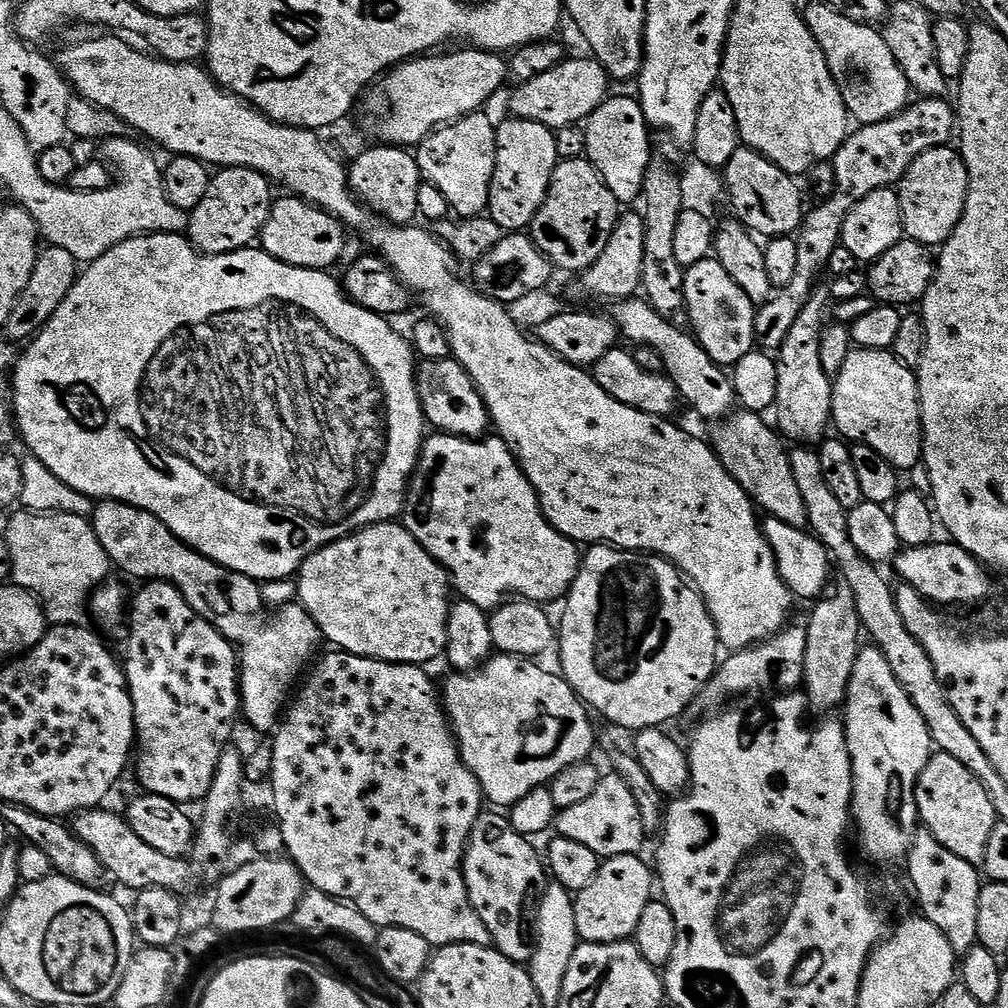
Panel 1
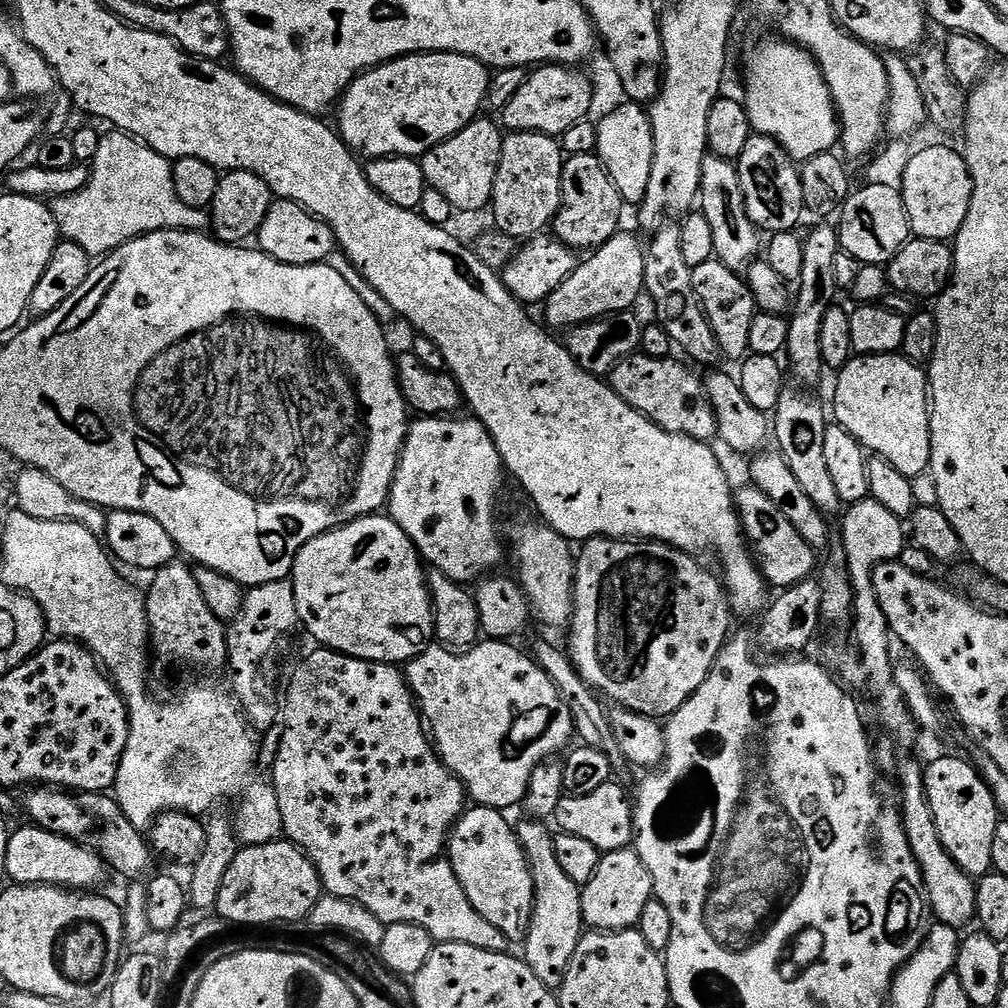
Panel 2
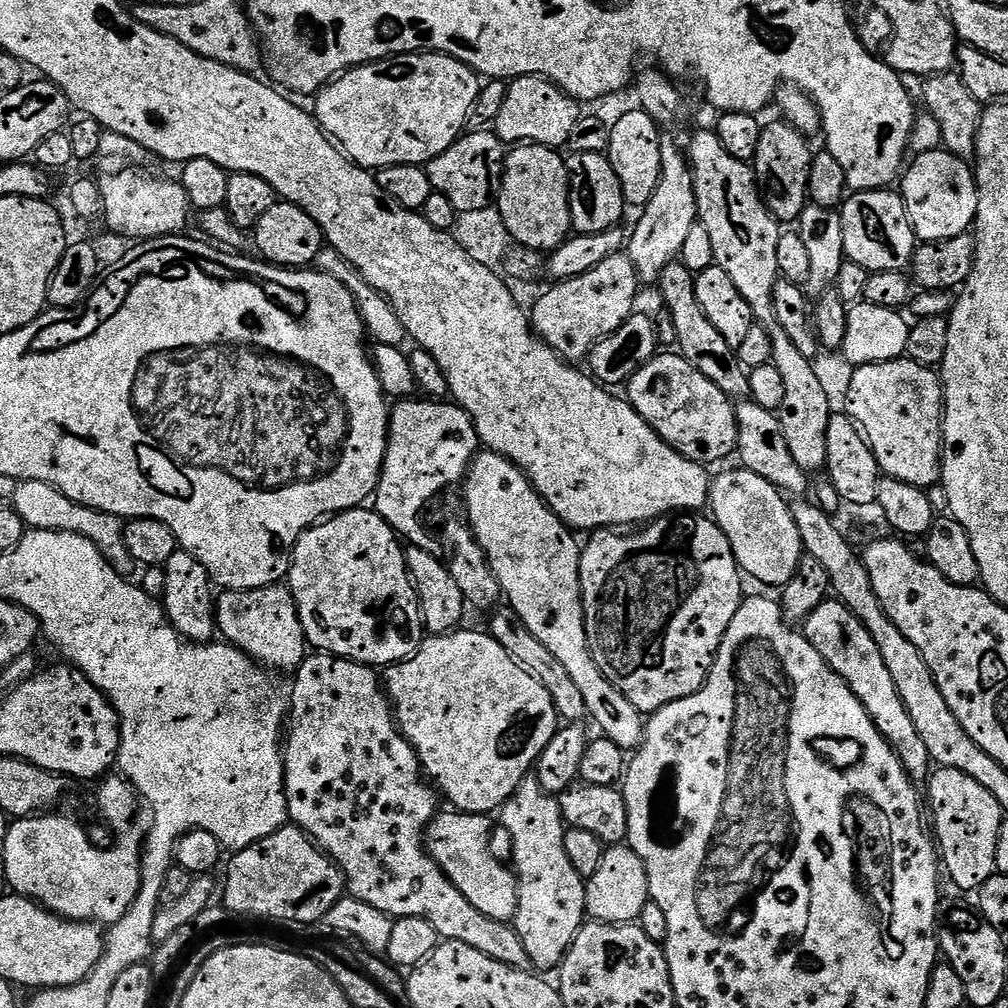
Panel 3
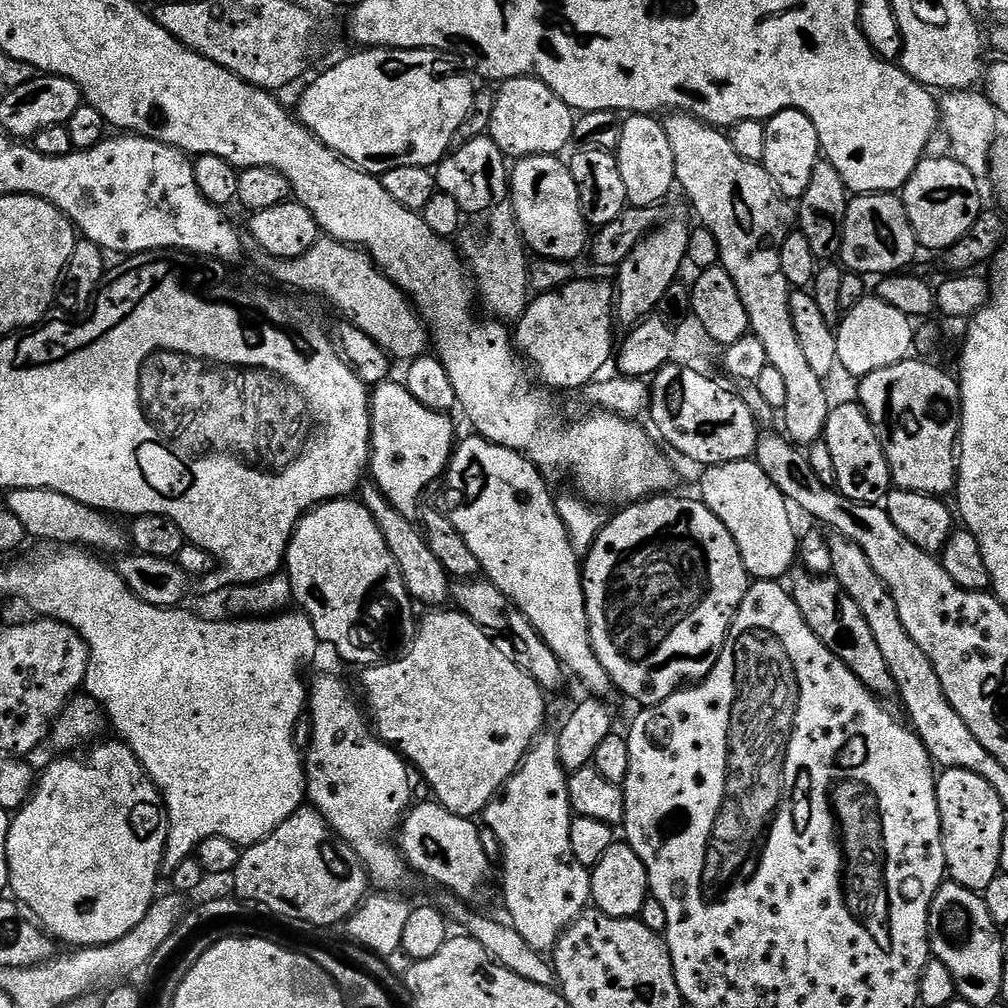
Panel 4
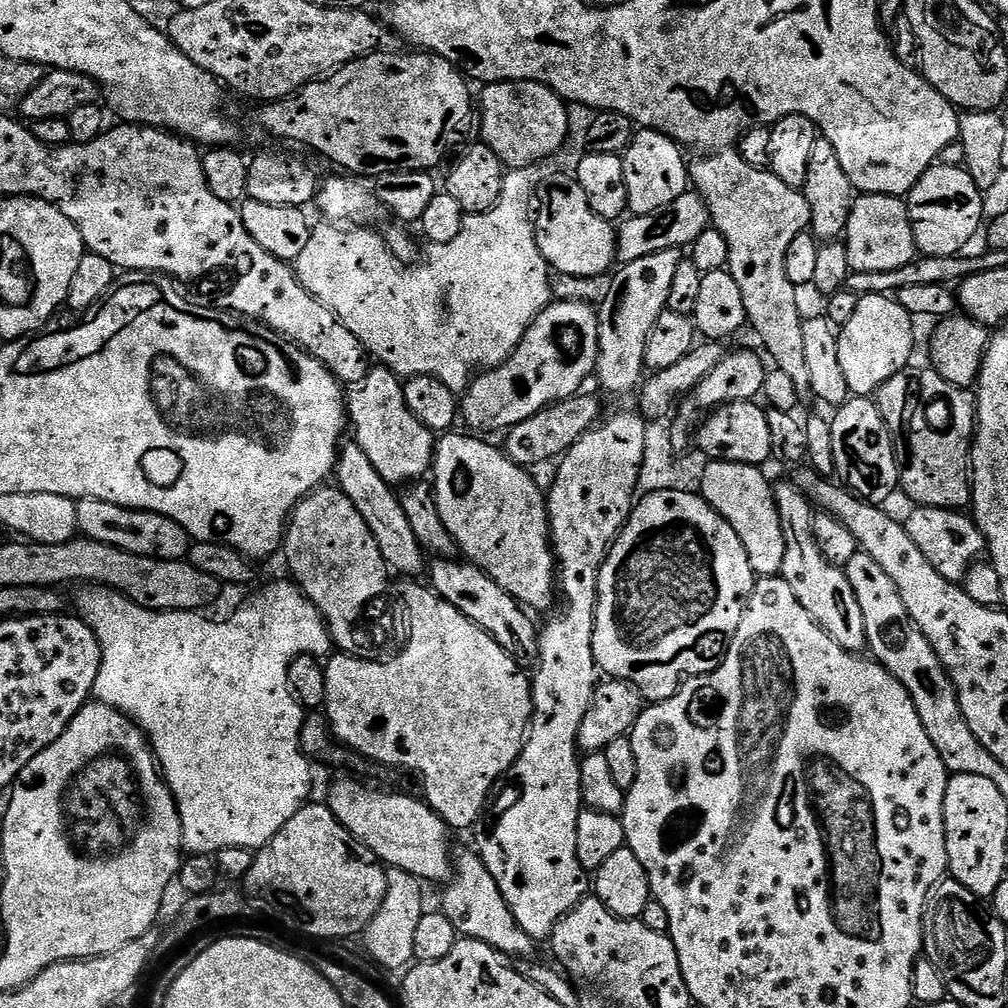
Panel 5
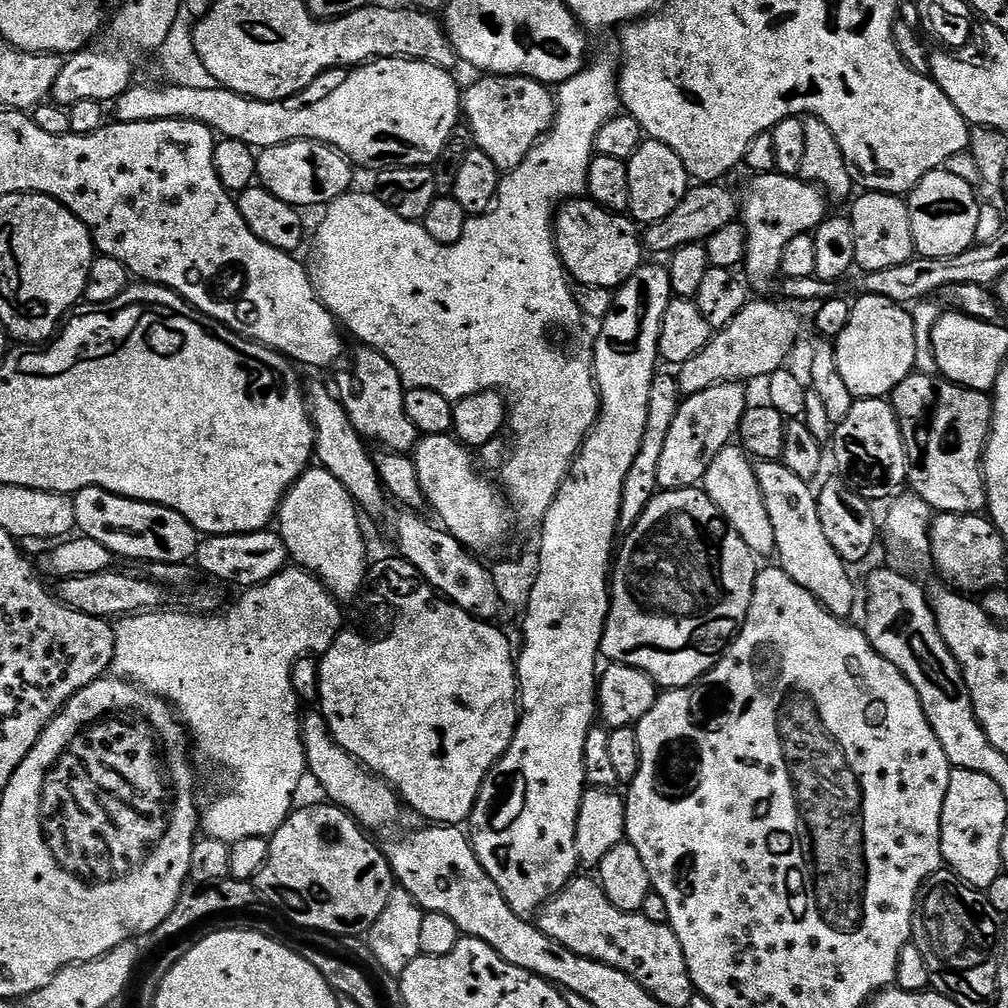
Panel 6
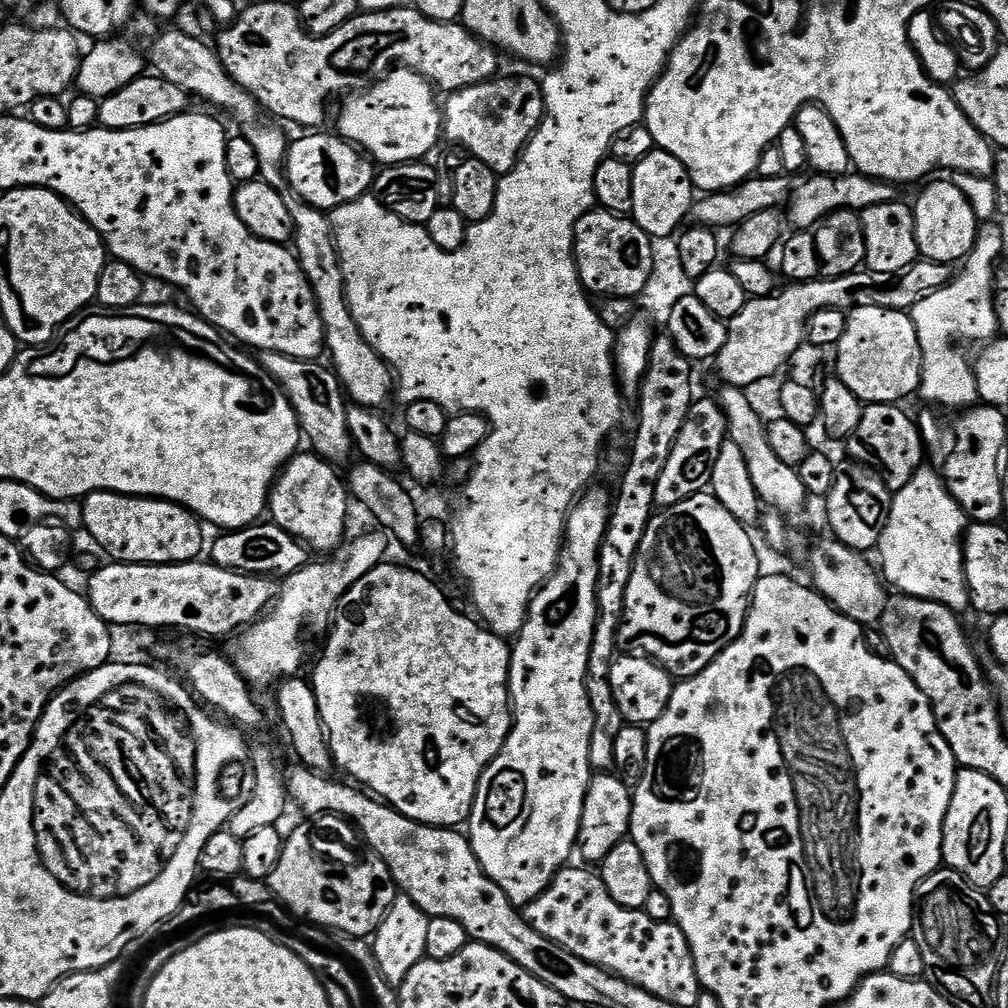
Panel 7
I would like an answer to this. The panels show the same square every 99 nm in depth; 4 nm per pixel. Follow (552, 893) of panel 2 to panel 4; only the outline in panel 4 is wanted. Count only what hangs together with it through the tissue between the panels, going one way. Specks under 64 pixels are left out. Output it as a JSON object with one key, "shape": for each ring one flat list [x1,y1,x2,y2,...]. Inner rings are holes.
{"shape":[[544,734,537,739,536,743,529,748,528,753,524,756,519,768,512,777,504,784,503,788,496,793,495,798,489,802,487,808,482,813,482,820,492,827,492,832,496,835,498,843,504,847,504,904,508,907,507,919,510,921,511,927,518,930,518,934,522,934,522,938,526,938,526,942,530,942,530,946,535,952,551,953,555,949,556,943,560,940,560,936,569,926,589,907,592,898,592,874,589,869,582,866,582,862,578,862,578,858,574,858,574,850,570,847,570,826,574,819,574,813,570,806,570,798,568,797,568,778,569,773,564,771,560,759,558,758,558,742,556,736]]}

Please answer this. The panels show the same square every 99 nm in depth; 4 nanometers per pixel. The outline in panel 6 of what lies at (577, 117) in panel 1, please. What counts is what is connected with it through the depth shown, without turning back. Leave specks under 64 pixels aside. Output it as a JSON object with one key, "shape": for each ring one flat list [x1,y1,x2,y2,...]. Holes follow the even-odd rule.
{"shape":[[491,74,481,75,480,80,473,82,469,88,465,87,462,92,462,116,468,120,468,128,472,131,472,140,475,147,494,166,500,169,501,173,507,174,514,171,530,154,530,150,536,147,548,129,551,128,556,117,556,97,553,89,546,84,539,84,536,80,531,80,525,76,493,76]]}

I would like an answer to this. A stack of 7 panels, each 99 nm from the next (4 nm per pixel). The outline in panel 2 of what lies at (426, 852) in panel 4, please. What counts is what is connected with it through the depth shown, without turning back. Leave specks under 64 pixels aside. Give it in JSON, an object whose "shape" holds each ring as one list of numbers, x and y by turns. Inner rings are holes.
{"shape":[[469,807,452,828,446,855,474,910,478,910,478,914,482,914,482,918,486,918,486,922,490,922,494,930,502,930,508,941,522,942,528,937,530,930,530,918,536,905,536,891,524,848,520,844,520,839,516,837,516,828,504,816,507,815,499,808]]}

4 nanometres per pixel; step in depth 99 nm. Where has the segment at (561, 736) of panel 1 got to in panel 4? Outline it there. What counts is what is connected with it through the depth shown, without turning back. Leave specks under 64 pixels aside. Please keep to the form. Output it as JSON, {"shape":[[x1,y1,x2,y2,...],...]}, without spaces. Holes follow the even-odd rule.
{"shape":[[448,610,429,611,432,613,425,620,423,617,419,621,416,635,411,643,407,645,403,655,382,664,373,664,365,667,361,671,364,673,360,676,360,684,364,687,365,701,363,700,363,703,366,705,366,712,370,717,370,723,376,735,385,744,395,748,415,771,417,768,424,775,425,782,432,787,432,792,436,795,433,797,446,810,450,810,456,816,476,818,483,813,489,802,495,798,496,793,503,788,505,782,514,775,516,769,523,762,524,756,528,753,529,748,536,743,538,737,545,731,544,699,546,699,546,693,540,687,540,683,534,678,530,678,530,674,518,670,518,666,514,666,514,662,510,662,510,658,506,658,506,654,502,654,502,650,498,650,498,646,494,646,492,637,482,631,474,622,470,622,468,616,465,616,459,610,451,610,452,612,444,611]]}

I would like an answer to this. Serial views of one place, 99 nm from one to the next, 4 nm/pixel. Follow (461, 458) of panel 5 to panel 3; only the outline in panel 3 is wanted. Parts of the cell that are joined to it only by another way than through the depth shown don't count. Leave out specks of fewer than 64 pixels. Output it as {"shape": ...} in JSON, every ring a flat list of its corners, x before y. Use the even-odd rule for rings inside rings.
{"shape":[[487,450,477,451,476,457,472,460,472,465,468,467,468,475,462,481,464,488,464,508,468,511,466,523,476,536,476,542,484,551,485,557,492,572,496,576,496,581,501,593,506,597,507,607,514,609,518,618,566,666,570,673,570,679,578,685,578,690,582,693,582,699,586,702,586,710,591,719,596,719,600,726,603,739,614,742,614,746,625,750,635,750,640,747,644,740,644,726,646,723,645,713,639,712,598,670,594,662,592,652,588,648,586,638,586,622,584,621,584,600,580,597,580,553,581,545,576,545,573,529,563,524,552,511,548,509,548,504,537,494,536,488,528,479,526,474,514,462,510,462,505,456,500,456,496,452]]}

